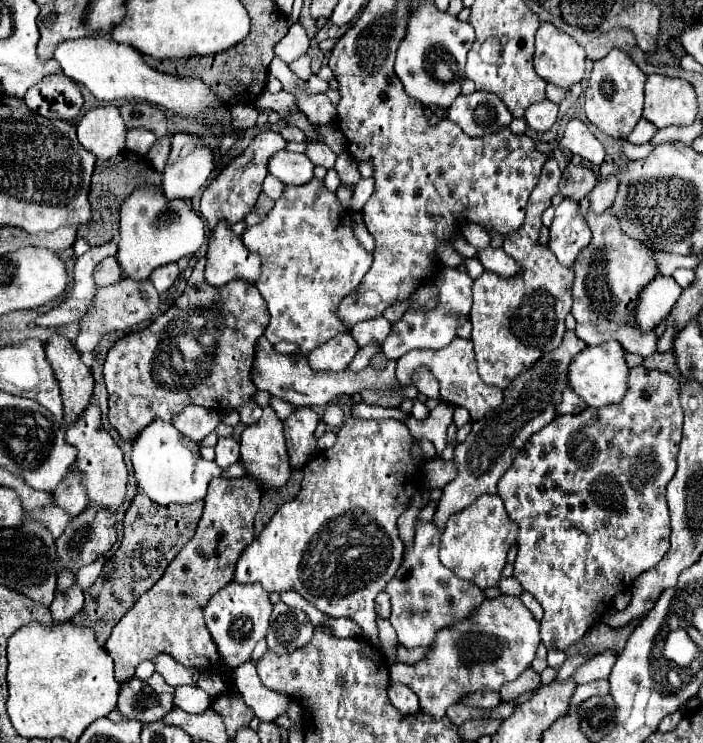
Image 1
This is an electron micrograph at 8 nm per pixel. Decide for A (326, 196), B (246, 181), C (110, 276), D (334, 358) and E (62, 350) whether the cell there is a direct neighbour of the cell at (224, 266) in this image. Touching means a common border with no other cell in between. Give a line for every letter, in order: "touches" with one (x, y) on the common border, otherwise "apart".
A: touches (252, 253)
B: touches (219, 222)
C: apart
D: apart
E: apart

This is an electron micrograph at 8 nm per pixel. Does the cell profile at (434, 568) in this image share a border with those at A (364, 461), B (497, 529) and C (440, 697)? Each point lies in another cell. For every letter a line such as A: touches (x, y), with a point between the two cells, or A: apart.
A: touches (396, 569)
B: touches (450, 568)
C: touches (456, 621)

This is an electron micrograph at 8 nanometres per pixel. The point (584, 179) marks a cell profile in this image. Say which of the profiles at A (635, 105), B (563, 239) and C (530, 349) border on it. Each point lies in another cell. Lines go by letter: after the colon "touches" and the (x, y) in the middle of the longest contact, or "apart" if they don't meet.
A: apart
B: touches (572, 199)
C: touches (559, 182)

